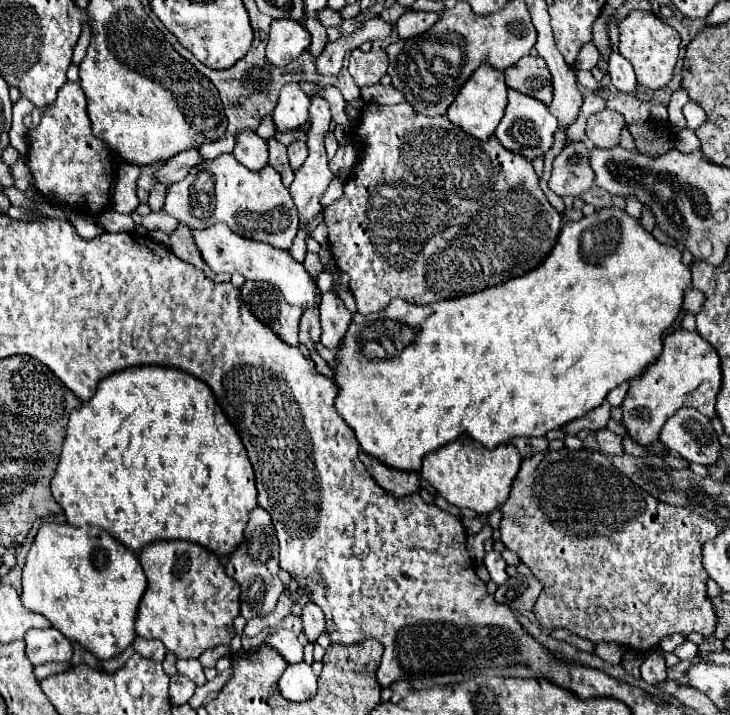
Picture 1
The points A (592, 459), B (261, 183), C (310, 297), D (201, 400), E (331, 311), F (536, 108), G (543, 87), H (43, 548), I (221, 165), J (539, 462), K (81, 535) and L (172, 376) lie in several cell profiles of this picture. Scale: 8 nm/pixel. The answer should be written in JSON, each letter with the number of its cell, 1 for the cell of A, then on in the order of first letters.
{"A":1,"B":2,"C":3,"D":4,"E":5,"F":6,"G":7,"H":8,"I":2,"J":1,"K":8,"L":4}

